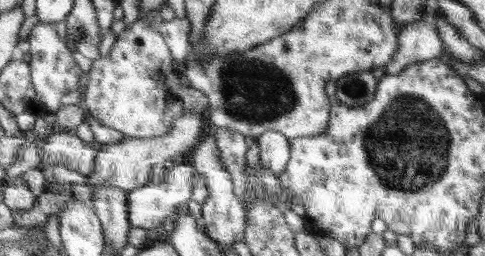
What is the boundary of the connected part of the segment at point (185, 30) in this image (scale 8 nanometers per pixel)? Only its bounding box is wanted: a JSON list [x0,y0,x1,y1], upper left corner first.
[157,16,191,63]

